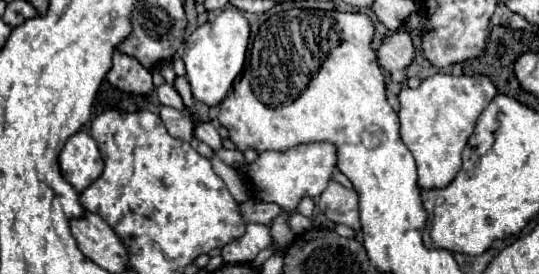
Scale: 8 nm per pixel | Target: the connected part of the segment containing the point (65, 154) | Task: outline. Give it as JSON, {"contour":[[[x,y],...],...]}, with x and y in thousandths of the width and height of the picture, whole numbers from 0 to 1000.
{"contour":[[[145,478],[122,515],[108,595],[115,646],[141,697],[156,697],[193,624],[193,588],[186,573],[182,529],[160,478]]]}

